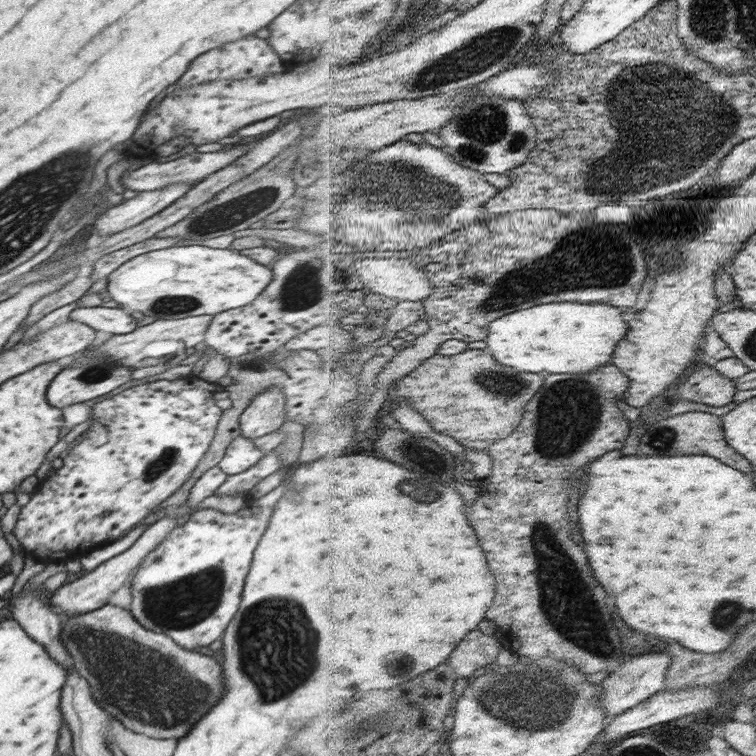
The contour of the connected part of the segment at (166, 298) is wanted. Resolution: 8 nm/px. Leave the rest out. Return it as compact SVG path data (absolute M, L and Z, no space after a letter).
M191 245L146 252L124 262L107 278L108 284L103 294L107 297L108 304L118 306L132 313L132 316L144 316L143 323L147 323L152 322L153 319L154 321L175 320L198 316L198 314L216 316L224 311L246 307L270 284L273 279L273 269L268 265L258 264L235 250L218 250L218 248L208 248L203 245Z

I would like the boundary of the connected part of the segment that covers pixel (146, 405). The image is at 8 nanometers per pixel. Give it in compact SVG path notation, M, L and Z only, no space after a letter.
M168 380L140 384L95 404L91 412L91 427L78 444L64 456L63 468L55 470L48 480L41 482L32 493L31 500L21 507L12 530L14 536L19 540L23 550L40 550L44 554L68 550L78 552L80 540L84 544L82 550L90 550L124 536L130 528L143 523L191 477L211 446L222 413L222 408L212 404L212 401L202 406L186 408L178 394L172 390L172 382Z

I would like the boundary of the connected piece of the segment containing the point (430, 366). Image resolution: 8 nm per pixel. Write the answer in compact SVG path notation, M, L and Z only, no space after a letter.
M490 348L468 349L454 356L446 356L439 352L399 381L394 397L408 398L439 433L457 438L467 448L491 450L499 440L508 439L515 434L523 423L531 400L547 382L542 376L545 375L527 374L500 364Z

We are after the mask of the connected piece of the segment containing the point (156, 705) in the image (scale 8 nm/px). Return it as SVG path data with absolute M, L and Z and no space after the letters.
M108 604L96 610L66 616L59 637L72 657L76 671L90 685L93 701L116 716L127 730L149 738L164 740L186 736L226 692L219 656L207 657L184 649L168 635L144 628L131 611L122 607Z

